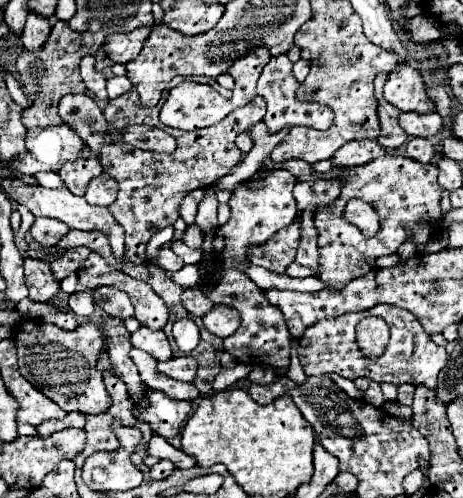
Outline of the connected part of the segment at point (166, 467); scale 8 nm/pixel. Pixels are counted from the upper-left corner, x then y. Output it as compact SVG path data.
M160 460L160 462L150 470L150 474L152 474L156 480L162 480L162 478L168 478L174 470L176 470L176 466L174 466L170 460Z

